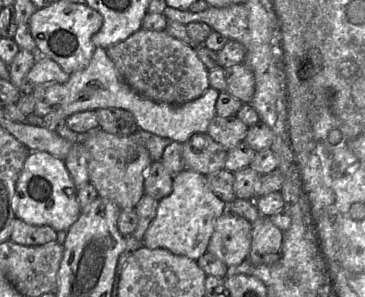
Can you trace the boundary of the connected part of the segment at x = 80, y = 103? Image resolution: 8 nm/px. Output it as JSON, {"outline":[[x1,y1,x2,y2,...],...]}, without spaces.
{"outline":[[102,47,95,48,87,67,71,74,65,85,67,95,55,111,42,117,43,127,55,129,59,124,65,123,70,115,84,110,120,108,132,113,139,129,181,144,195,133,207,132,209,123,216,116,215,105,220,94,217,89,209,86,200,97,182,105,155,102,136,92,124,81,108,57,107,50]]}

